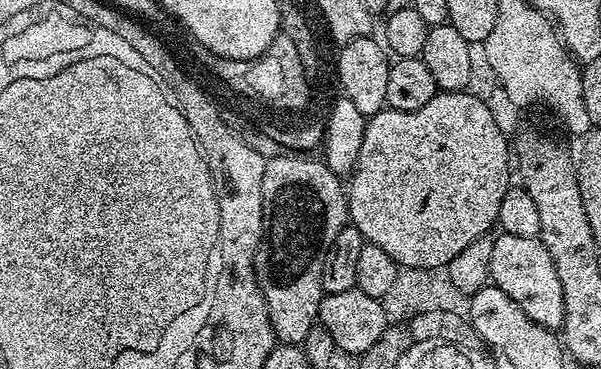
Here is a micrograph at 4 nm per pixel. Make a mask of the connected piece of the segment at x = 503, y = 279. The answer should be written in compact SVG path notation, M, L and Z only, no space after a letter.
M501 233L493 240L491 249L492 286L503 289L531 321L550 329L560 328L563 321L563 285L559 285L559 273L555 273L555 261L541 244L540 238L511 237Z

